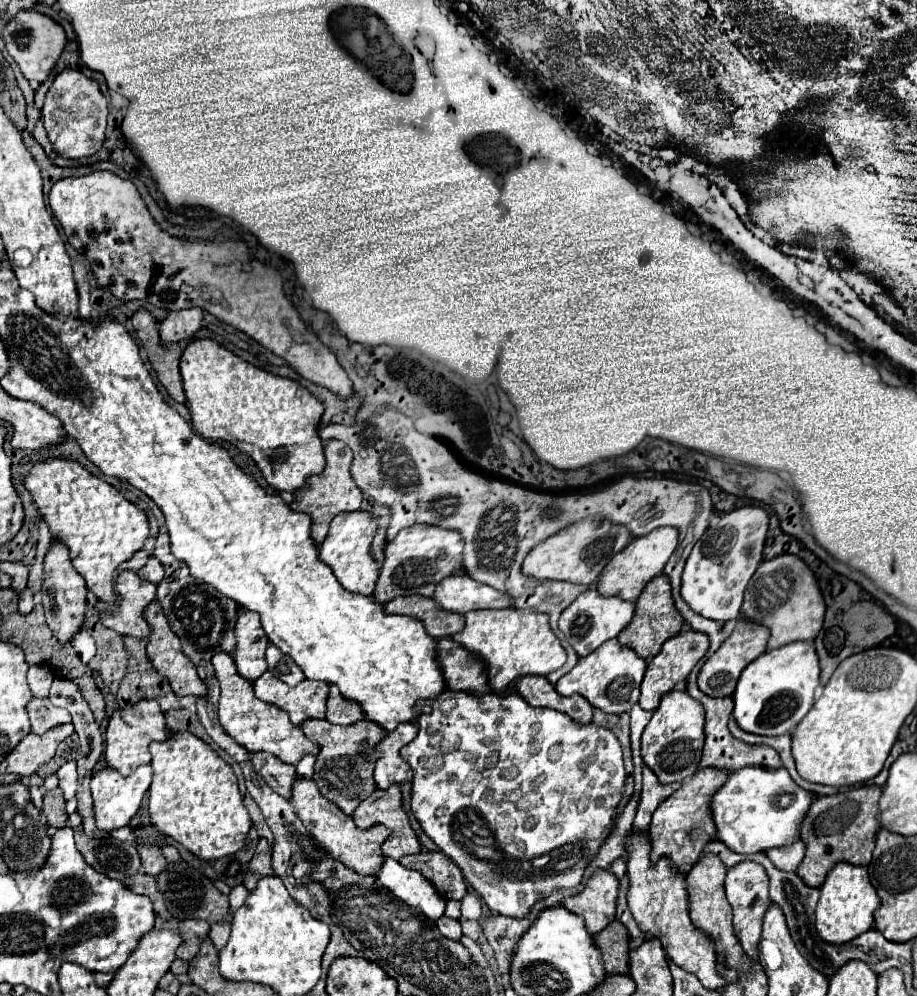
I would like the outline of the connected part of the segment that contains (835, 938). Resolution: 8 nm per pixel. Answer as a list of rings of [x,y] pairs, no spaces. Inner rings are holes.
[[[841,861],[829,871],[825,883],[821,885],[821,897],[817,903],[817,931],[829,943],[847,943],[873,929],[877,909],[879,895],[869,881],[867,867]]]

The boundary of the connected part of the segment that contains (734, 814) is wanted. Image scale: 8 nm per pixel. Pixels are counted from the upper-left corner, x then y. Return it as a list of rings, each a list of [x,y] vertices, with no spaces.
[[[745,767],[729,775],[727,783],[715,793],[711,809],[719,839],[725,845],[735,853],[755,853],[799,841],[799,827],[811,803],[813,795],[799,787],[785,767]]]

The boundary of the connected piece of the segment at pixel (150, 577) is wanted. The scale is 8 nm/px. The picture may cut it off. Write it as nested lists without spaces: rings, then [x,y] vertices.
[[[149,557],[149,561],[145,563],[145,567],[137,573],[143,581],[151,581],[151,583],[159,583],[163,579],[163,565],[159,563],[157,557]]]

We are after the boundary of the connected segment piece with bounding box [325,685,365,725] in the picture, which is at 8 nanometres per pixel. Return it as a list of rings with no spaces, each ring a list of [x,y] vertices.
[[[331,685],[331,693],[327,699],[327,717],[329,723],[337,723],[337,725],[351,725],[355,721],[365,719],[363,715],[363,707],[359,703],[353,703],[349,699],[343,699],[339,693],[339,687]]]

